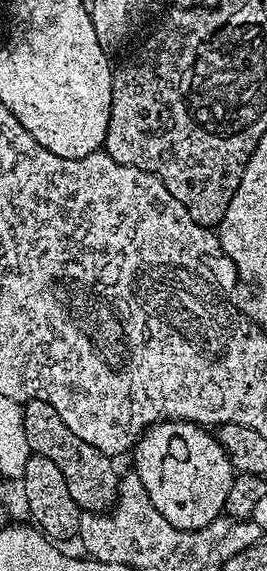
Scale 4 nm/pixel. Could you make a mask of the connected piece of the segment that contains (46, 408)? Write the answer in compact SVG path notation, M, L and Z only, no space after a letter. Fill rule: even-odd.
M29 400L22 405L25 435L32 453L49 458L69 486L69 495L83 512L105 512L115 503L119 493L120 469L115 469L116 461L105 455L97 446L77 438L69 426L65 426L61 414L49 406L49 402Z

